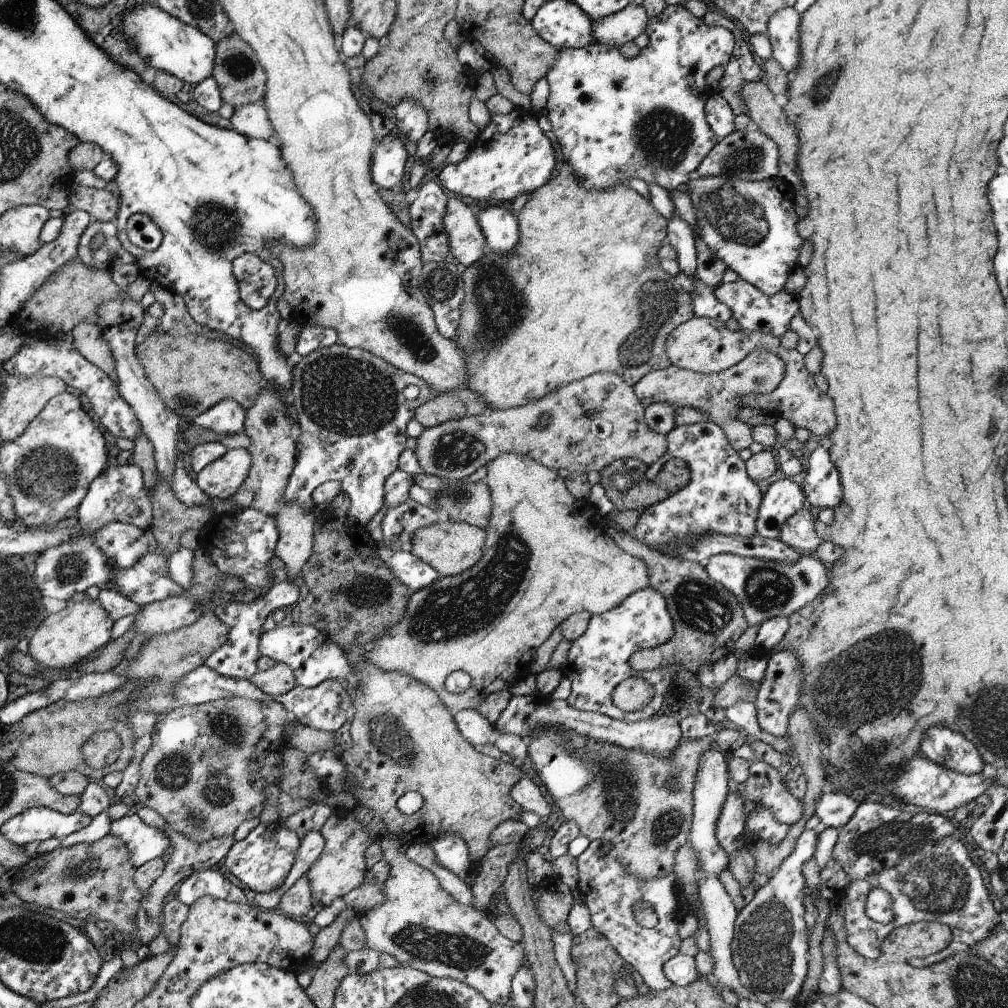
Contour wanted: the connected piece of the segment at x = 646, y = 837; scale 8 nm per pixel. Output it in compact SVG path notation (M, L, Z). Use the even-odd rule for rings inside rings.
M554 726L554 728L542 728L542 730L536 730L532 736L528 739L527 747L530 758L534 763L533 768L541 776L541 779L546 785L546 791L550 792L554 802L560 808L560 812L565 816L567 820L574 820L579 826L580 835L586 836L590 841L599 840L612 844L613 855L617 857L620 866L626 868L628 874L634 874L640 882L652 882L659 878L664 878L666 874L674 873L675 865L675 853L677 850L687 842L690 836L690 826L692 826L693 819L693 790L694 783L698 772L698 764L700 764L700 758L702 754L712 747L714 739L711 737L699 738L698 740L690 740L690 738L682 737L680 744L672 750L672 754L668 758L658 758L658 756L652 756L652 754L646 754L646 752L638 752L638 750L626 750L626 748L620 748L616 744L610 744L610 742L596 742L592 738L586 738L586 736L578 736L574 730L566 730L562 726ZM670 780L676 780L678 782L678 790L670 790L666 784Z

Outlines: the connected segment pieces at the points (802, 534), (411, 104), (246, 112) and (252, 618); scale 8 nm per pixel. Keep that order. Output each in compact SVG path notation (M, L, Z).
M810 507L800 509L782 525L780 540L793 549L815 552L821 544L816 529L816 514Z
M406 98L393 108L396 126L406 134L412 142L418 142L424 133L429 130L428 112L422 104L416 102L416 98Z
M263 101L235 107L230 120L233 129L248 138L268 140L275 134Z
M284 579L283 581L276 581L274 585L266 590L266 594L250 602L229 600L229 602L223 603L222 606L217 606L215 614L222 622L226 623L226 626L229 626L229 640L208 658L206 665L216 670L218 674L228 676L228 678L250 679L250 676L258 668L257 661L261 651L261 648L258 648L258 644L261 644L264 620L266 620L270 612L299 601L300 593L301 591L294 584L294 580Z

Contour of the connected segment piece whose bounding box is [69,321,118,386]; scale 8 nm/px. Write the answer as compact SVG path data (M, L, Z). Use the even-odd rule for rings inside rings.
M82 322L77 324L69 331L76 350L84 356L88 362L95 364L110 376L110 379L118 386L118 375L114 366L114 356L112 350L108 346L108 342L104 340L100 328L97 324L90 322Z

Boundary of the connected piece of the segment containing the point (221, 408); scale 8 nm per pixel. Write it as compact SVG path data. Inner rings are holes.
M224 398L217 405L193 418L193 424L208 428L216 434L239 434L245 430L245 417L248 411L232 398Z

